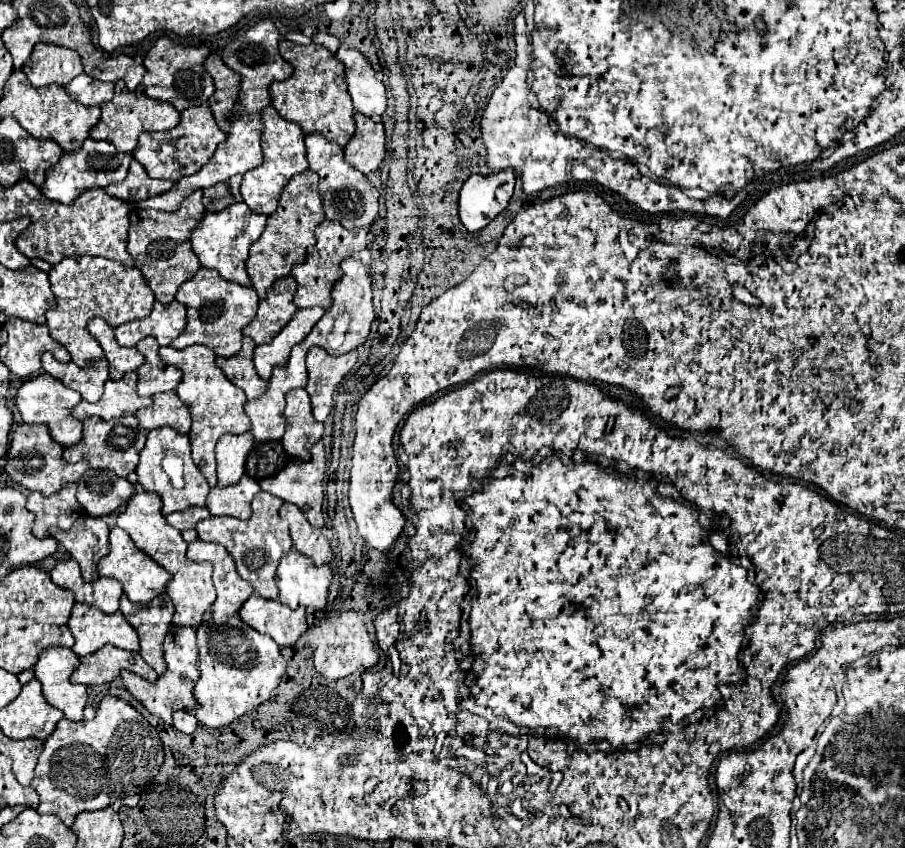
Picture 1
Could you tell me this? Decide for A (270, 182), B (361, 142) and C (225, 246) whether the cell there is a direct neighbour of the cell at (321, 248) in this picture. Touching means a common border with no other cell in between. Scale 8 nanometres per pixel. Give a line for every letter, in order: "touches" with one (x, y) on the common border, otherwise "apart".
A: apart
B: apart
C: apart

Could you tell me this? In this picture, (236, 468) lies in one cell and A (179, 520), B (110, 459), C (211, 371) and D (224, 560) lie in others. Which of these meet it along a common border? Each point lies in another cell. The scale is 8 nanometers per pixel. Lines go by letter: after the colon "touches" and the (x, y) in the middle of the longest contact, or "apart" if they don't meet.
A: apart
B: apart
C: touches (216, 445)
D: apart

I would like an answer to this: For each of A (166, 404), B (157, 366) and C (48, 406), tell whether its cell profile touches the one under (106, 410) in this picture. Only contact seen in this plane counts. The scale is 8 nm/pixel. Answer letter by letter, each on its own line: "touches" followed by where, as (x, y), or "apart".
A: touches (145, 406)
B: touches (136, 387)
C: touches (72, 415)

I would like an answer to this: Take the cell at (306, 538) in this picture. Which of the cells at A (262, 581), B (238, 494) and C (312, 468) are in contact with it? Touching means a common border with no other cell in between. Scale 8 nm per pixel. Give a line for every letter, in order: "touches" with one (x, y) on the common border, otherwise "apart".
A: touches (288, 525)
B: apart
C: touches (303, 514)

